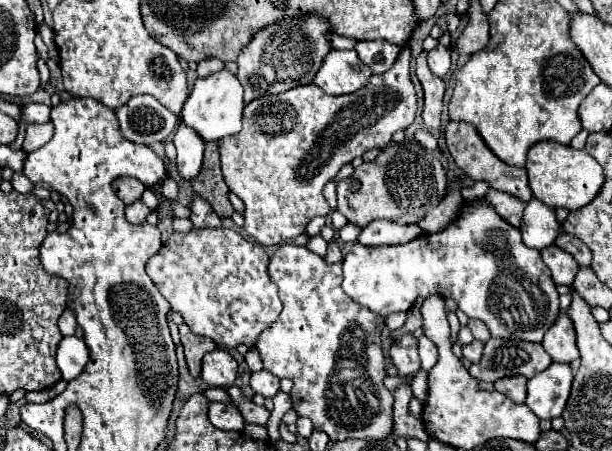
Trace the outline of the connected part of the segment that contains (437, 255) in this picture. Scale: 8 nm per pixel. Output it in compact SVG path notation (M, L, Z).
M471 203L463 205L457 219L453 219L443 231L421 235L403 245L365 247L355 243L343 261L343 291L357 305L367 307L381 317L397 311L409 311L417 297L451 297L469 319L481 319L491 337L541 343L545 331L557 319L557 289L547 265L541 259L541 253L525 247L521 241L521 231L507 225L507 221L503 221L495 209L487 209L487 205L477 205L475 209L469 207Z

